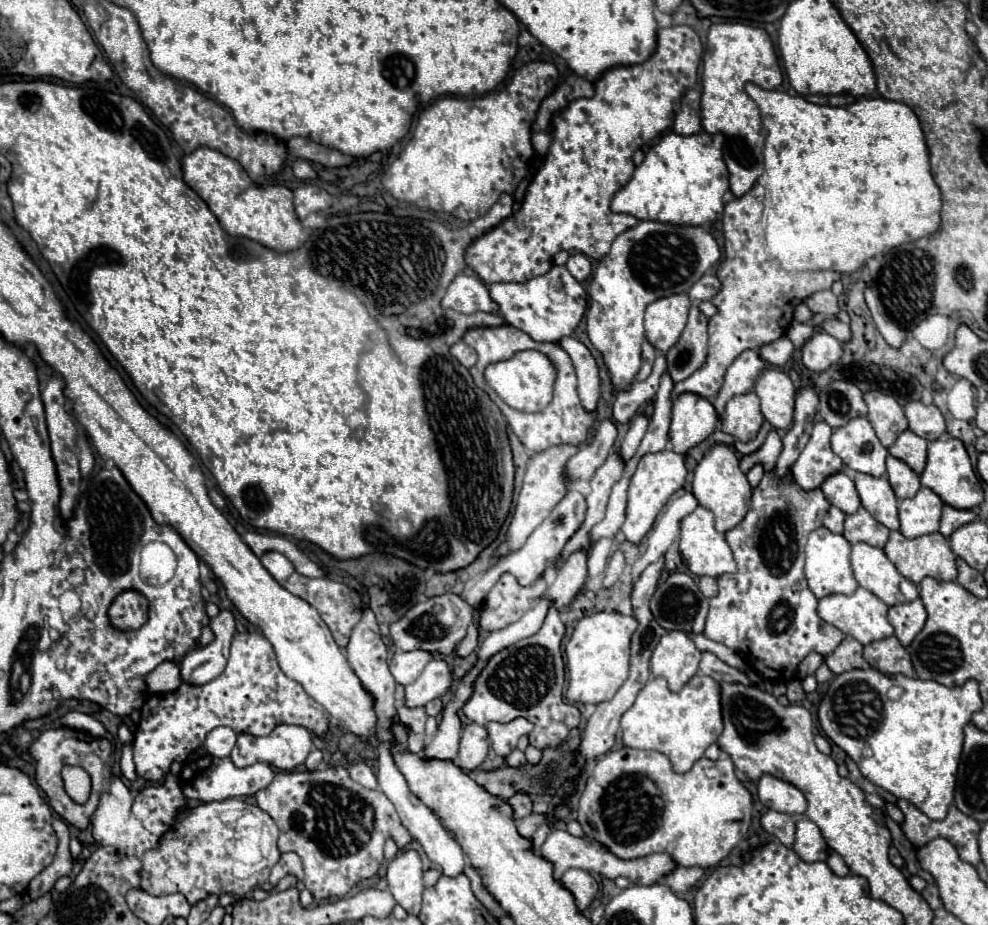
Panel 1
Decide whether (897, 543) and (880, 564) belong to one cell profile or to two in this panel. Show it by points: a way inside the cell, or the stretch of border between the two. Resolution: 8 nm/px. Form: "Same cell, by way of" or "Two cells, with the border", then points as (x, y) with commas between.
Two cells, with the border (883, 548), (886, 557), (890, 559), (894, 567), (906, 579), (909, 579), (917, 586)

